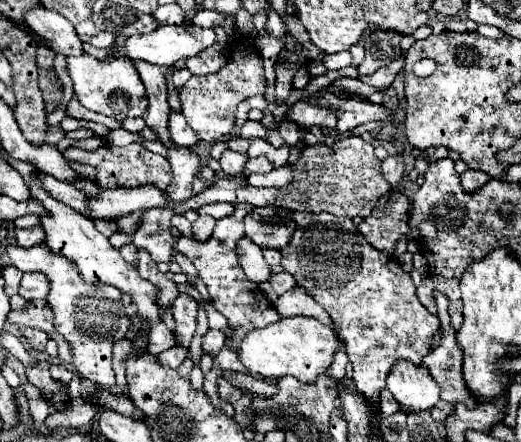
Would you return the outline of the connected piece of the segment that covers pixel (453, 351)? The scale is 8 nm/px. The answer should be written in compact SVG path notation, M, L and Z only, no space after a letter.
M434 291L434 303L438 307L438 317L442 323L442 337L440 345L432 349L426 359L424 367L434 377L434 381L440 385L440 397L452 405L466 403L468 407L476 407L474 393L468 391L462 379L462 351L456 345L456 331L450 325L450 313L448 313L448 297L444 293Z

